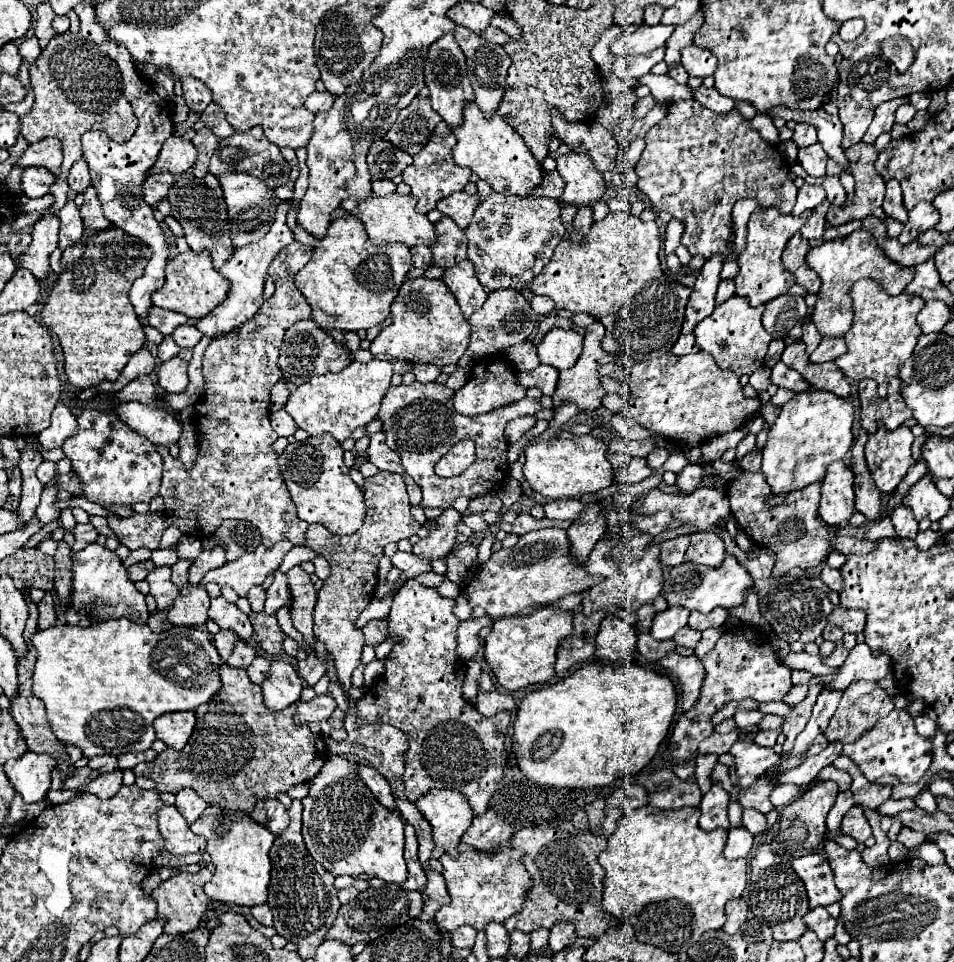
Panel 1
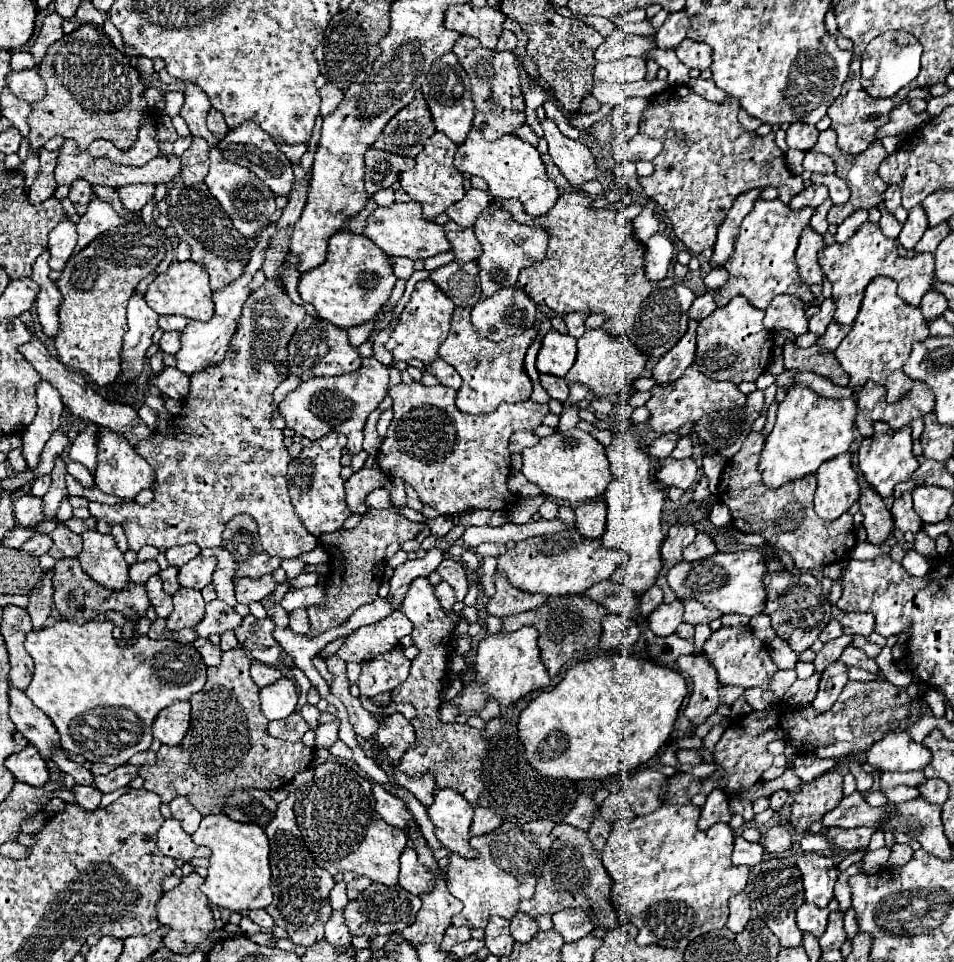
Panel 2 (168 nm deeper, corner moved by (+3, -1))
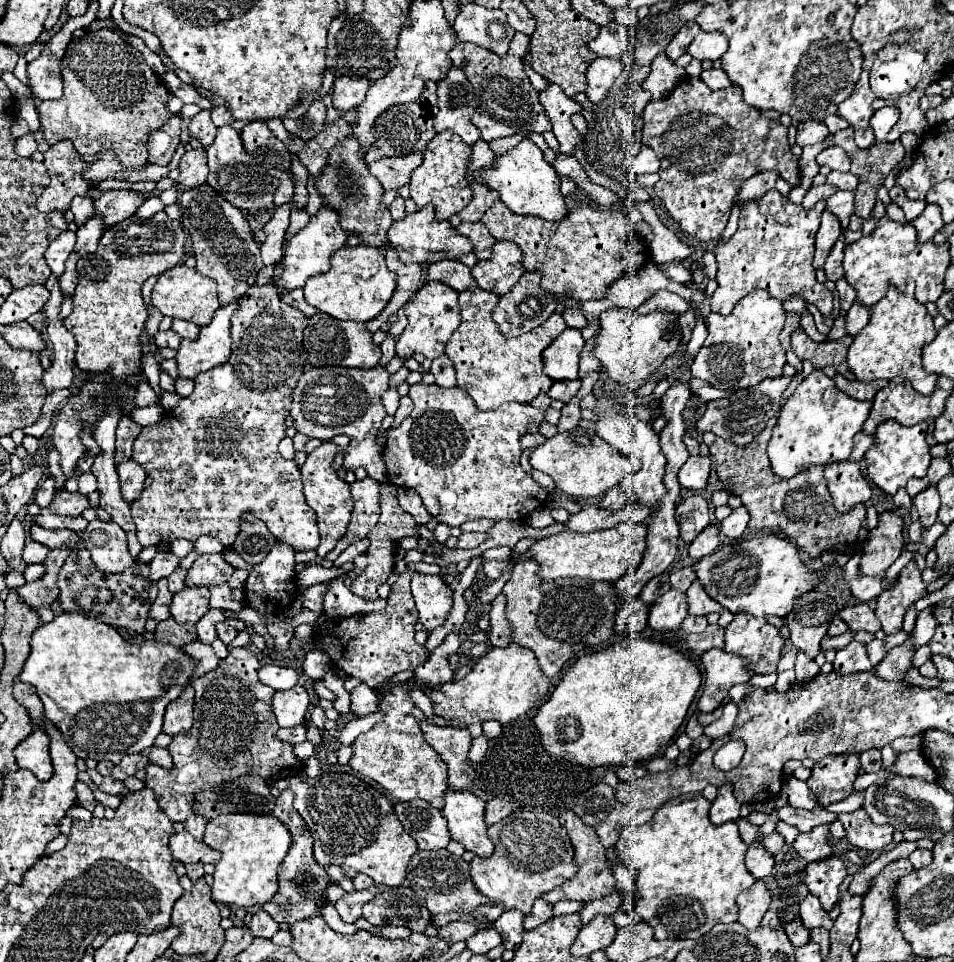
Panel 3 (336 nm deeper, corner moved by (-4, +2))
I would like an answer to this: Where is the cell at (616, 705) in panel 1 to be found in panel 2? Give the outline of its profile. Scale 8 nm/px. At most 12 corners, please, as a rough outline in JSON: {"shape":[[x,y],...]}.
{"shape":[[610,652],[521,710],[525,760],[573,782],[635,770],[687,684]]}

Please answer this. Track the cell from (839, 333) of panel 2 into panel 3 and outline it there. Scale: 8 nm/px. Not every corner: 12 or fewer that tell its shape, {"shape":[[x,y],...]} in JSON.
{"shape":[[854,301],[846,315],[848,335],[868,325],[870,307]]}

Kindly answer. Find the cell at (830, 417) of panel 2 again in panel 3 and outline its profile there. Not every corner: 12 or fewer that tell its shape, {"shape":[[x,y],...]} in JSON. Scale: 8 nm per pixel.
{"shape":[[814,369],[778,413],[774,473],[848,459],[872,401]]}

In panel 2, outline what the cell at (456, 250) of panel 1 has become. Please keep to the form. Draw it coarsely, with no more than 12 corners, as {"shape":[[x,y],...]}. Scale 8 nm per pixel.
{"shape":[[453,220],[445,226],[455,262],[477,260],[481,254],[473,228]]}

